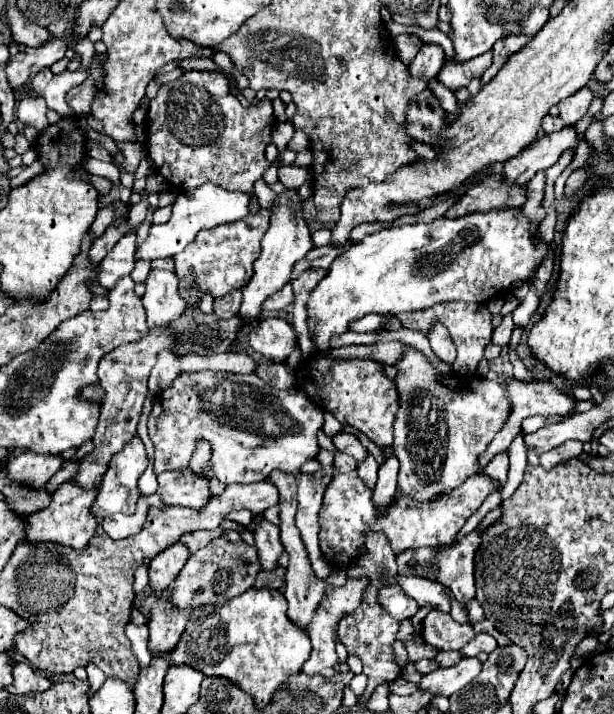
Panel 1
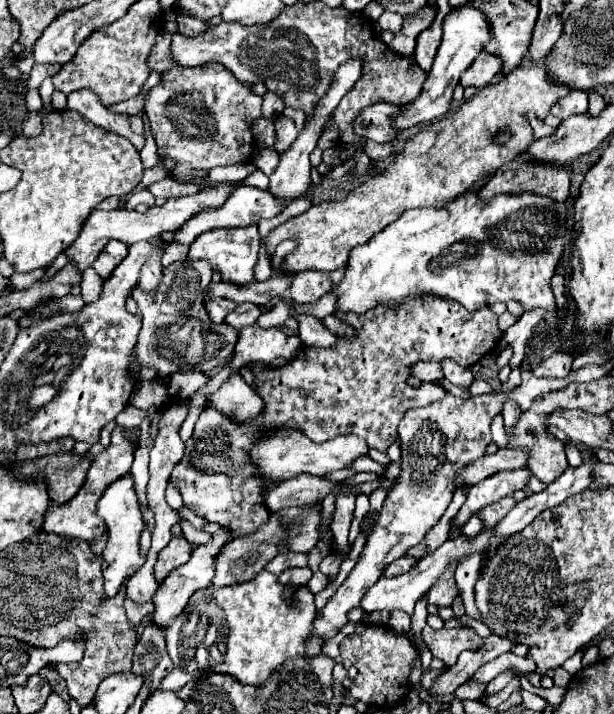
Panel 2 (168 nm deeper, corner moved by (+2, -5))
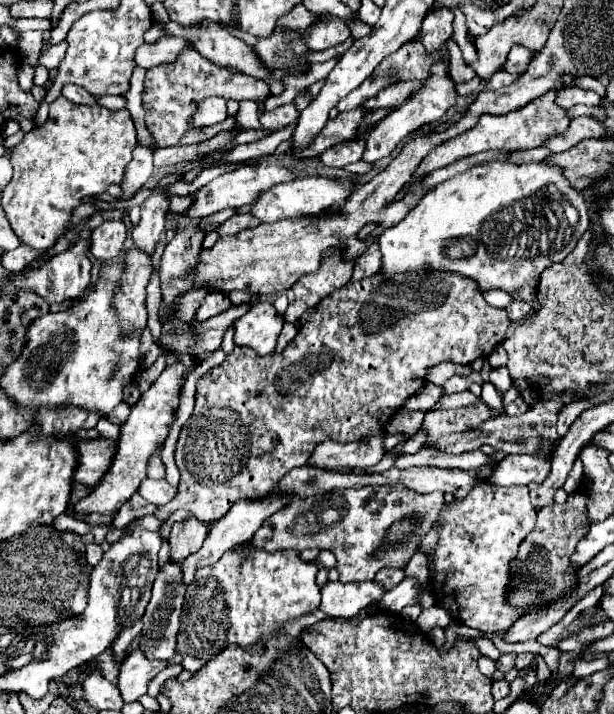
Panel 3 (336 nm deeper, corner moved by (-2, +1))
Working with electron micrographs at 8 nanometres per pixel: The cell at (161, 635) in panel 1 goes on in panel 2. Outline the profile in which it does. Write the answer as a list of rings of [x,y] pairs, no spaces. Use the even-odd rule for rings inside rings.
[[[222,528],[222,530],[214,532],[212,538],[210,538],[210,542],[196,546],[194,552],[192,552],[192,556],[190,556],[190,560],[188,560],[184,566],[176,568],[176,570],[160,584],[160,588],[158,588],[156,594],[154,594],[154,606],[156,606],[156,610],[154,610],[154,614],[152,614],[152,620],[154,620],[156,624],[166,626],[170,620],[174,620],[174,618],[184,610],[184,606],[188,604],[192,592],[210,586],[210,582],[212,582],[212,578],[214,578],[214,562],[216,562],[216,558],[220,556],[222,548],[232,540],[232,536],[234,536],[234,534],[232,534],[228,528]]]

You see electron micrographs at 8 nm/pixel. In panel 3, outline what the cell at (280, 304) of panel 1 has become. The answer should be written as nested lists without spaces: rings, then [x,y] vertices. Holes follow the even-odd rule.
[[[238,304],[238,306],[230,306],[230,310],[206,320],[206,322],[196,322],[196,334],[198,334],[198,344],[190,350],[192,356],[204,356],[204,352],[214,352],[220,348],[222,338],[226,334],[226,330],[238,320],[242,318],[246,312],[250,310],[250,304]]]

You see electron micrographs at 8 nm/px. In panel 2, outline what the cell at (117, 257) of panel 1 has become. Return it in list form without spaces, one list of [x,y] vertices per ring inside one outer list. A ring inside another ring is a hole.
[[[110,240],[106,244],[106,248],[100,252],[100,256],[94,260],[92,268],[102,276],[110,276],[110,272],[126,258],[126,252],[128,252],[128,244],[122,244],[120,240]]]

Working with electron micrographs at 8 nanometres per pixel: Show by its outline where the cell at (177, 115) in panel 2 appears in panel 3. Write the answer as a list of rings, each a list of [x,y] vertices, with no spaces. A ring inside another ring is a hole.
[[[194,48],[182,50],[182,54],[172,64],[156,66],[146,72],[146,82],[144,82],[144,92],[142,92],[142,104],[144,104],[144,110],[148,110],[146,128],[156,138],[160,148],[180,144],[186,132],[196,130],[190,122],[192,114],[198,110],[198,100],[204,100],[208,96],[222,96],[224,100],[236,100],[236,102],[254,100],[256,104],[262,104],[270,96],[270,88],[264,82],[258,82],[258,78],[250,78],[246,74],[232,74],[230,70],[222,70],[222,66],[214,66],[214,62],[210,62],[208,58],[202,58]]]

